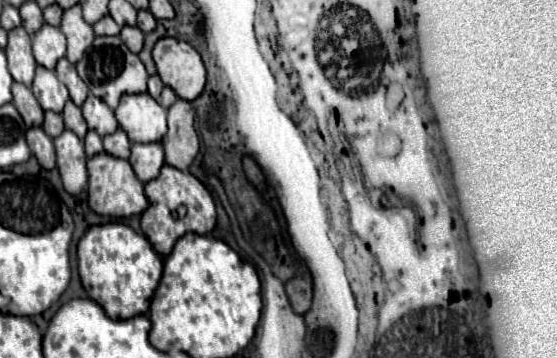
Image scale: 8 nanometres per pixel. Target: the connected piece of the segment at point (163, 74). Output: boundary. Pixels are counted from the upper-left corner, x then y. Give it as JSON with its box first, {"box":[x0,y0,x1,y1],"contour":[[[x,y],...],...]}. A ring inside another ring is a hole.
{"box":[153,39,205,101],"contour":[[[159,39],[153,49],[153,59],[161,81],[171,87],[181,99],[195,101],[205,87],[205,67],[199,53],[181,39]]]}

